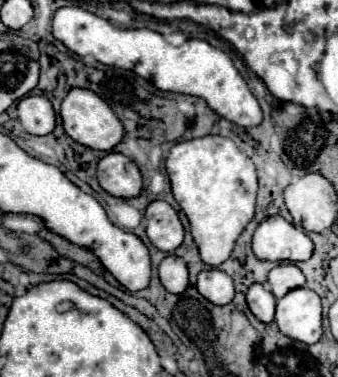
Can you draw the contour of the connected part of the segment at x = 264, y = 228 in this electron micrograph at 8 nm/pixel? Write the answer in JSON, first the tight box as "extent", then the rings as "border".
{"extent":[253,216,313,260],"border":[[[283,216],[265,218],[253,234],[253,252],[261,260],[309,260],[313,254],[311,238],[287,222]]]}

